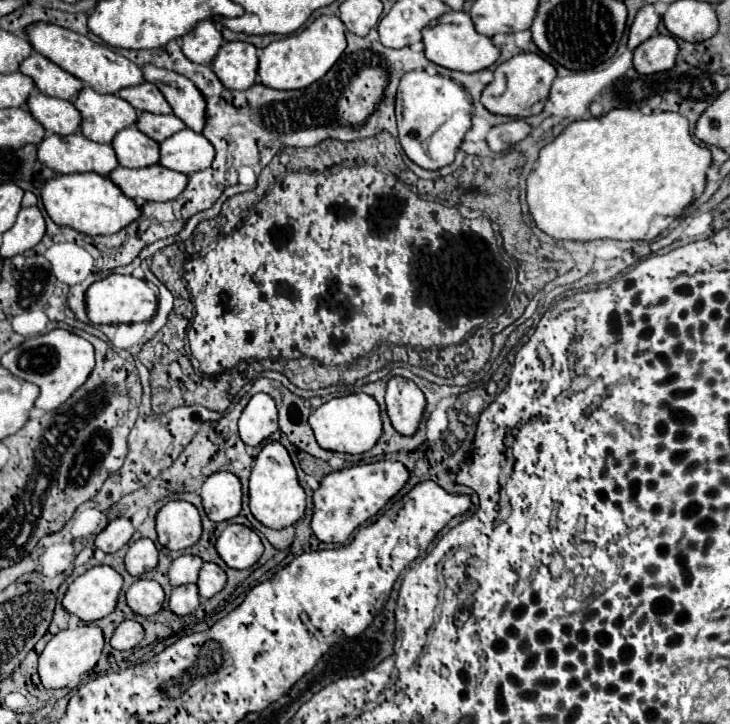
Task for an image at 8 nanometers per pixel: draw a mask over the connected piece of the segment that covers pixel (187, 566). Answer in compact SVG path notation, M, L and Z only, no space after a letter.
M184 554L180 558L176 558L170 566L170 584L176 588L176 586L182 586L182 584L190 584L190 582L196 582L198 580L198 572L200 572L200 566L202 566L202 558L200 556L192 556L192 554Z

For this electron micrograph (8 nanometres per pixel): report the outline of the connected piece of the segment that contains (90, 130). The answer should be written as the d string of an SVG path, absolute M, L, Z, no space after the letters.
M84 86L76 100L76 110L82 116L80 132L94 142L110 144L116 132L136 124L136 110L118 94L98 94Z

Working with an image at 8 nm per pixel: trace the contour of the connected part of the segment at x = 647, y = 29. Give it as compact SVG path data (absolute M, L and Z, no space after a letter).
M654 6L640 8L640 12L636 14L636 18L630 26L630 32L628 32L628 48L634 50L638 44L648 40L656 32L658 22L660 22L660 16L656 14Z

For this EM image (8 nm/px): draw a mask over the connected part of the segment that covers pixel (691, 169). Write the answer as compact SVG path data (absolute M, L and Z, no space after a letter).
M614 108L606 116L572 122L552 144L540 150L536 168L526 180L526 204L536 226L556 240L610 238L650 242L704 192L710 164L710 150L690 138L684 116L676 116L676 112L644 114L634 108Z

